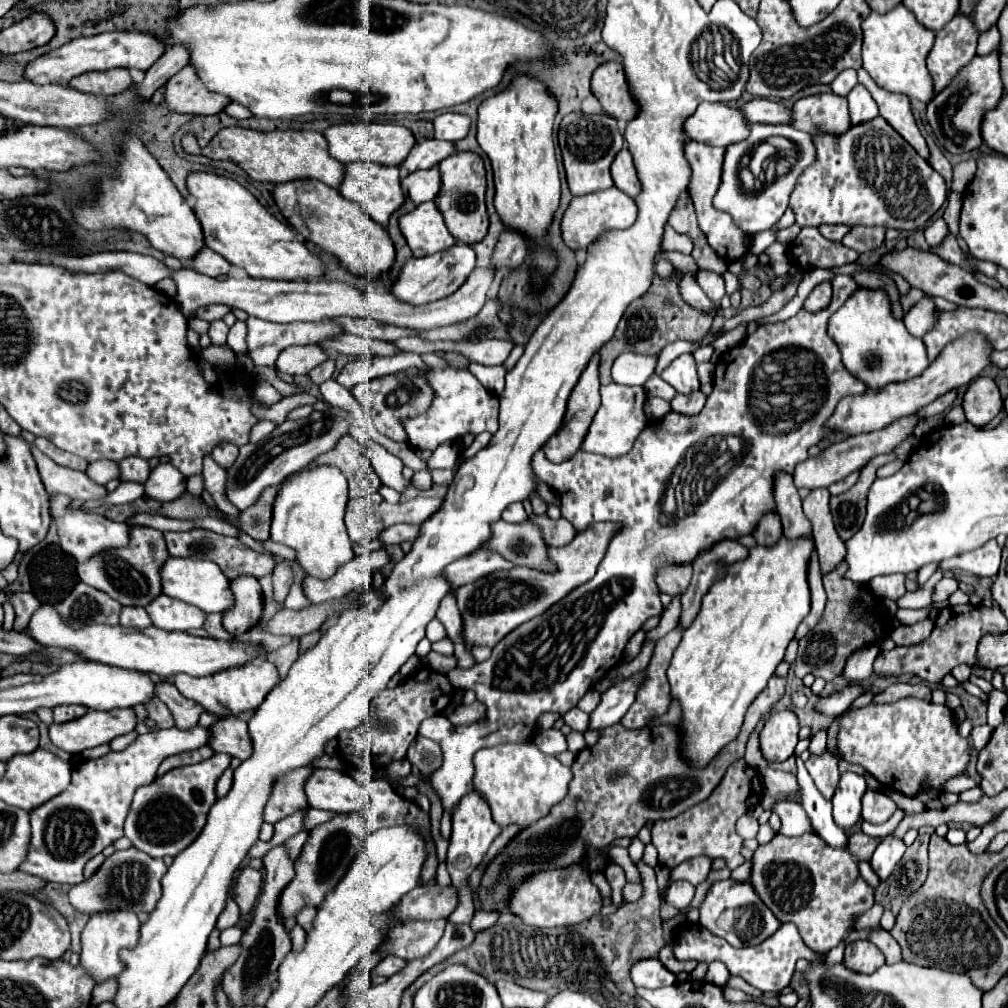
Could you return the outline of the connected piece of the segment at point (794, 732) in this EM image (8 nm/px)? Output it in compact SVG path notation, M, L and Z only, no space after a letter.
M778 712L770 714L760 734L760 750L768 762L784 762L788 760L798 744L798 718L794 712Z

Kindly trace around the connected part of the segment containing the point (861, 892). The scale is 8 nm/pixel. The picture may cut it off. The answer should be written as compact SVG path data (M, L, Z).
M864 832L848 836L844 848L826 844L818 834L776 834L768 844L756 848L750 884L780 922L798 926L800 936L812 950L828 952L852 930L854 920L874 904L874 892L860 876L858 864L868 862L878 844L880 838Z

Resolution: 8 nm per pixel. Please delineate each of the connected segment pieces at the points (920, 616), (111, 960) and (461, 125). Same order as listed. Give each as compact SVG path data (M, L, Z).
M933 603L923 609L898 609L896 613L896 618L900 620L902 623L907 625L915 624L918 621L924 620L927 618L932 611Z
M102 912L100 916L90 916L84 932L82 932L82 952L80 966L96 984L106 982L110 976L120 976L124 972L124 962L120 958L120 950L134 948L140 938L140 920L132 912Z
M444 112L434 118L434 138L440 140L462 140L468 134L470 118L456 112Z

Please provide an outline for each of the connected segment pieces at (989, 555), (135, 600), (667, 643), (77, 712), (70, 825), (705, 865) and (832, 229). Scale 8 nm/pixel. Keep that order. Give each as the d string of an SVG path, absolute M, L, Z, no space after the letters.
M996 540L984 544L984 548L976 548L976 552L966 552L954 560L954 568L962 568L968 574L976 576L996 576L1000 566L1000 548Z
M132 528L132 544L128 548L116 548L116 552L100 552L88 560L88 564L78 564L78 578L88 586L100 588L122 606L142 606L146 608L154 598L162 594L160 568L168 560L168 550L164 544L164 534L154 528Z
M678 624L672 632L668 632L664 638L656 642L652 660L646 666L646 680L638 688L634 704L622 718L624 728L630 728L630 730L644 728L652 718L660 716L658 708L670 706L670 684L666 678L666 670L670 666L674 650L678 648L682 632L684 630Z
M76 704L76 706L56 706L54 708L54 722L56 724L60 724L60 722L68 722L68 720L74 720L74 718L78 718L78 716L84 716L88 710L84 708L84 706L80 706L80 704Z
M200 726L188 732L178 728L154 730L138 736L136 742L122 752L108 752L98 760L80 760L74 764L70 786L60 796L54 796L48 800L48 804L42 804L30 814L32 842L24 864L20 864L20 870L38 876L44 882L78 884L84 878L84 864L114 840L124 836L122 824L134 790L150 784L156 778L156 770L164 758L186 750L196 750L206 742L208 728Z
M696 858L696 860L688 860L684 864L678 864L676 868L670 870L670 878L668 884L678 882L678 880L686 880L694 886L698 886L702 880L706 880L708 872L710 872L710 862L712 860L704 860L704 858Z
M822 224L822 226L818 226L818 230L820 230L820 234L822 234L824 238L828 238L828 240L842 240L842 236L850 230L850 226L840 226L840 224L828 226L828 224Z

